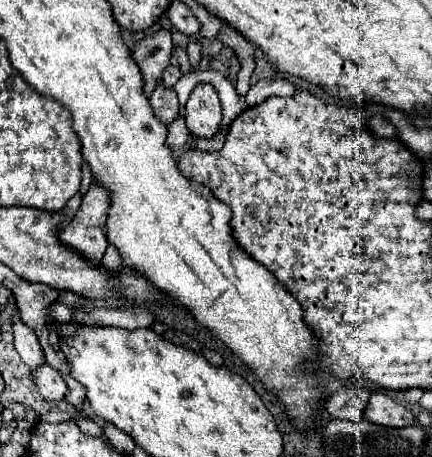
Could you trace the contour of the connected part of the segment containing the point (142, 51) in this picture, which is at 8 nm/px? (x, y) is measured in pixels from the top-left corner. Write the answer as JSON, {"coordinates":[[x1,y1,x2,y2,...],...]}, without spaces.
{"coordinates":[[160,28,136,42,132,50,132,60,140,68,144,94,148,98,156,90,156,86,162,84,162,74,166,68,170,68,172,50,174,50,172,32,166,28]]}

